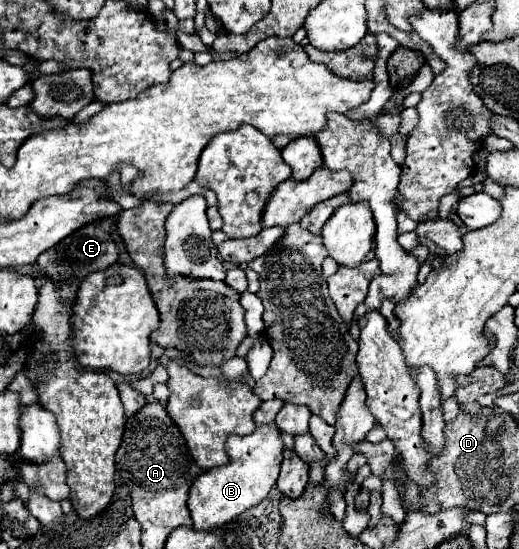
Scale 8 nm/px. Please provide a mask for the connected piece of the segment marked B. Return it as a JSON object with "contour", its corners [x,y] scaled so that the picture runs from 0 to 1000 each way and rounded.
{"contour":[[[499,774],[484,792],[461,796],[441,792],[434,821],[441,829],[441,847],[414,851],[387,862],[364,894],[364,931],[376,964],[407,964],[449,949],[468,931],[499,920],[514,898],[526,891],[545,840],[545,803],[534,774]]]}

